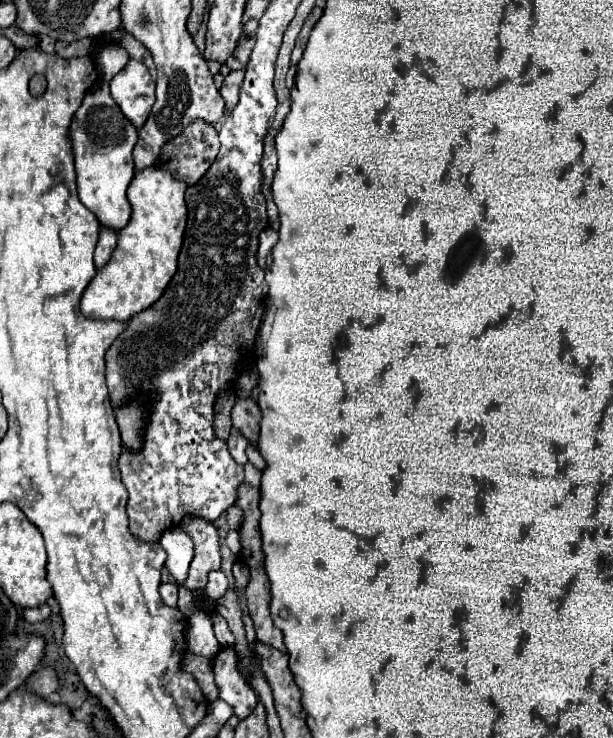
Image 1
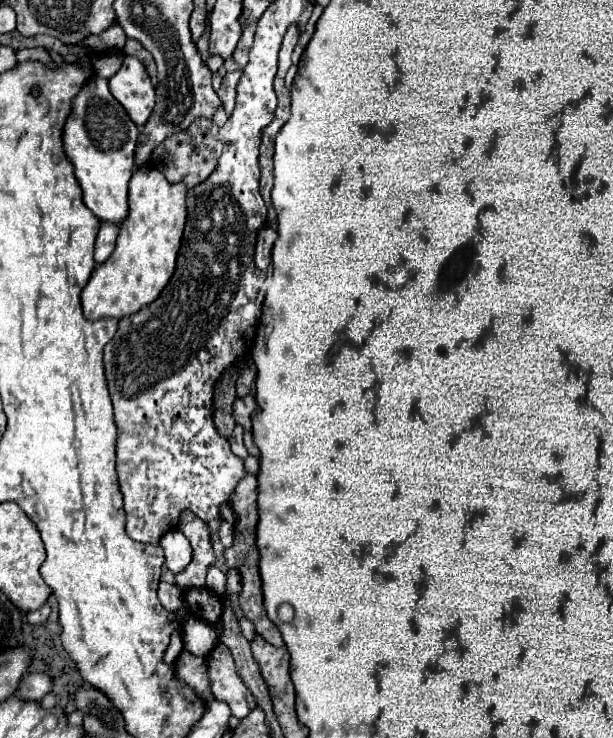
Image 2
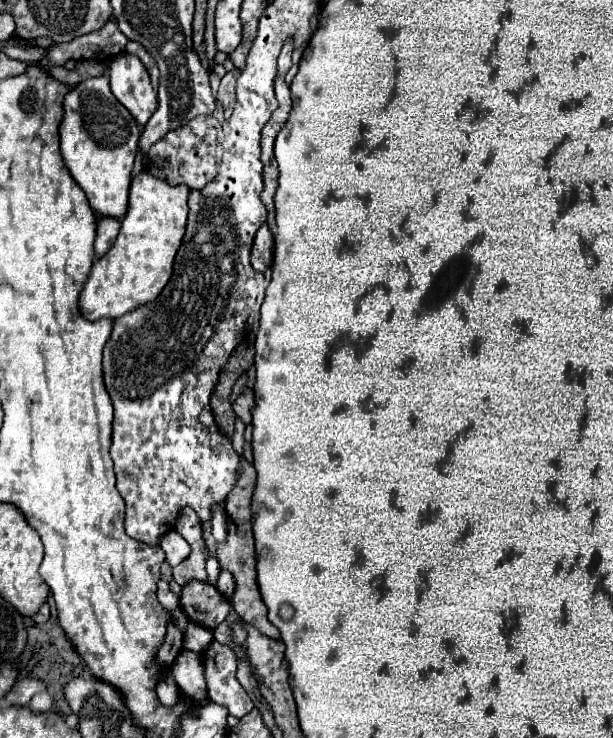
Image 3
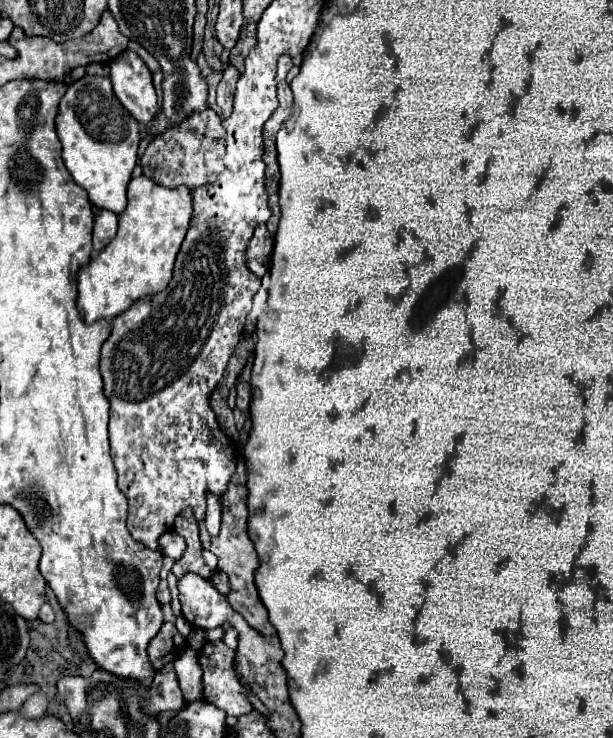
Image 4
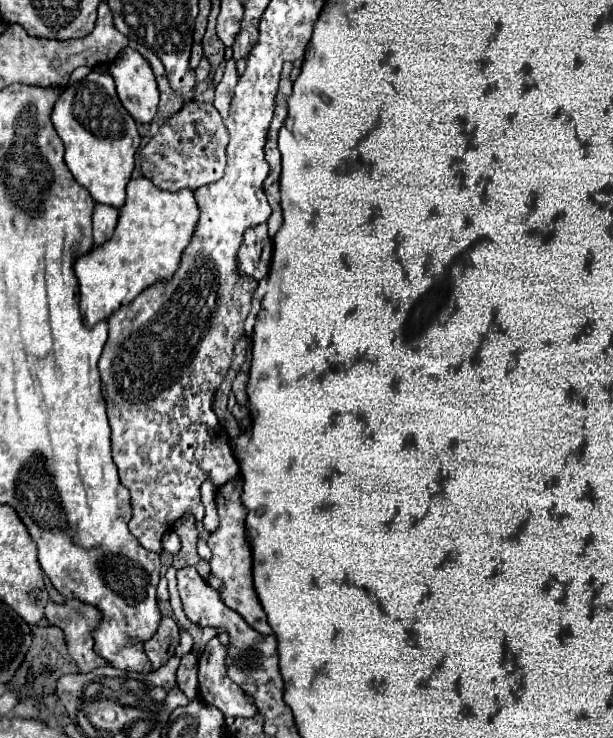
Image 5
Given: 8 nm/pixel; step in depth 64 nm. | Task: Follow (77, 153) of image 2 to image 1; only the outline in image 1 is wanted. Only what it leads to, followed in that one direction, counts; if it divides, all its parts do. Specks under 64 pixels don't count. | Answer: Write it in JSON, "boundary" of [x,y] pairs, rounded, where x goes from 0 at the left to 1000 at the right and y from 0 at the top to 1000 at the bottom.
{"boundary":[[[160,108],[140,127],[114,168],[114,195],[124,222],[124,249],[131,274],[157,290],[166,306],[196,312],[212,298],[212,276],[206,255],[219,238],[215,201],[225,179],[212,163],[196,152],[192,141],[176,125],[176,111]]]}

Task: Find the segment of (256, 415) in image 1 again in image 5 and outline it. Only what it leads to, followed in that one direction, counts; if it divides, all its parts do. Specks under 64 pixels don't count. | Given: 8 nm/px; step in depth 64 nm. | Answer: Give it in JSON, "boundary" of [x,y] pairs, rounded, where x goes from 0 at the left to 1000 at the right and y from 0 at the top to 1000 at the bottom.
{"boundary":[[[388,504],[388,509],[385,509],[385,515],[382,515],[382,520],[378,520],[378,531],[385,534],[385,542],[388,542],[388,547],[401,547],[401,518],[405,518],[405,507],[398,507],[398,504]]]}

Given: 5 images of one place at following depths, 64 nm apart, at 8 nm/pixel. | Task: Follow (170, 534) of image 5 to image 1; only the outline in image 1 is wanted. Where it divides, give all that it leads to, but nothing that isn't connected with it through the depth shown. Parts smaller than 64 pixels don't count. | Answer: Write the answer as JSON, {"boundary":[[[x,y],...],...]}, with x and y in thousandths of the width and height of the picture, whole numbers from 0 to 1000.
{"boundary":[[[284,715],[284,718],[274,718],[264,724],[261,737],[274,751],[271,770],[290,786],[290,791],[297,791],[307,778],[307,767],[313,762],[313,753],[316,753],[313,732],[303,726],[303,721],[297,721],[294,715]]]}

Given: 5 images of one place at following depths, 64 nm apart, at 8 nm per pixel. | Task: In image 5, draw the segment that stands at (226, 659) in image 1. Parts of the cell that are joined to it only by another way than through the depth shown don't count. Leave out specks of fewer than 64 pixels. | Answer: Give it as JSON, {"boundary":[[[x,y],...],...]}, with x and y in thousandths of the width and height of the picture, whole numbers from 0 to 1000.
{"boundary":[[[346,864],[323,894],[323,946],[352,957],[365,970],[418,970],[421,962],[411,949],[369,916],[365,889],[369,875],[356,864]]]}

